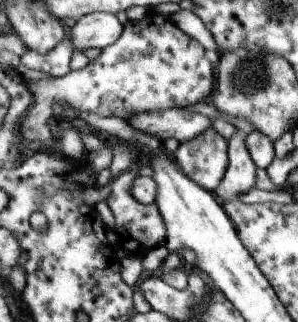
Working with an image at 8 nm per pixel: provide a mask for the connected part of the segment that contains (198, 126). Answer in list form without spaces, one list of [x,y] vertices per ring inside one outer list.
[[[177,107],[167,111],[142,112],[126,122],[135,130],[153,135],[161,142],[167,139],[190,141],[212,126],[207,116]]]

